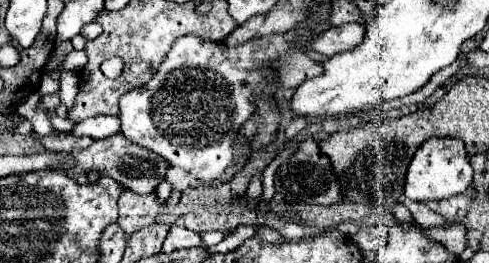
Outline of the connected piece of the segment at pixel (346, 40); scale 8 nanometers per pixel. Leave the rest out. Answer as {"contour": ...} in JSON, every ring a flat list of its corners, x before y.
{"contour":[[345,23,341,27,329,27,327,31,317,33,309,41,309,47,321,55,331,57,331,53,339,53,351,49,353,45,359,45,361,37,363,37,361,23]]}

